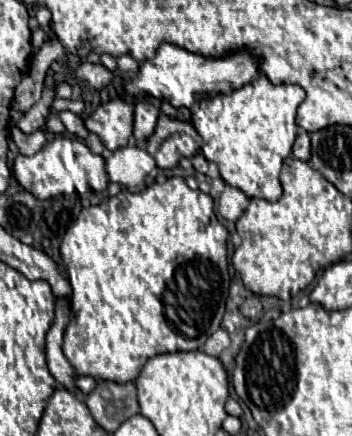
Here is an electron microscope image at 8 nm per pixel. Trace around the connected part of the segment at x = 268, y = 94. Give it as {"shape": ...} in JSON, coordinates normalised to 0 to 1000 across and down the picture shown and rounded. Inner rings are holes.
{"shape":[[[733,170],[727,183],[710,193],[665,206],[659,216],[619,216],[597,229],[574,229],[563,257],[545,261],[545,284],[574,312],[574,349],[591,372],[614,372],[631,413],[648,427],[665,427],[688,436],[710,454],[750,454],[767,463],[784,463],[801,454],[801,427],[795,427],[795,390],[807,362],[824,358],[830,330],[841,321],[841,252],[864,234],[869,211],[852,197],[830,193],[795,193],[773,197],[767,183],[750,170]]]}

